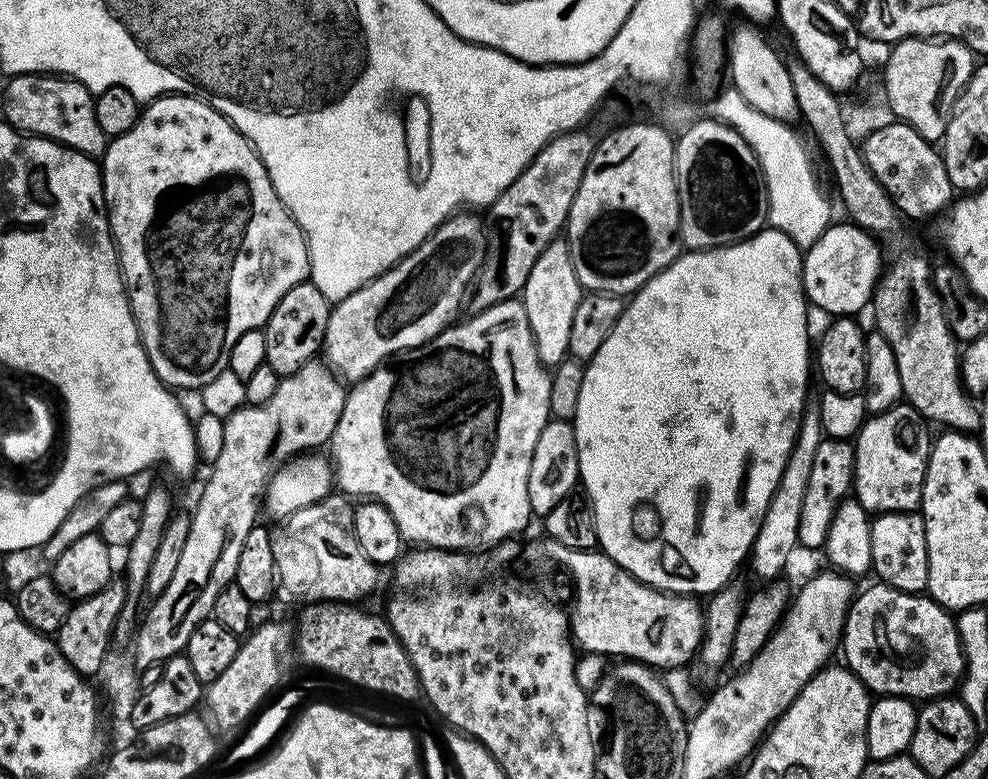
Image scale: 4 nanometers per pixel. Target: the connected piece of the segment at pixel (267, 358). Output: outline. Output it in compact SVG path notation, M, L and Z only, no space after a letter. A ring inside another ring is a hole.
M305 282L294 286L274 306L270 318L264 323L264 362L279 377L294 374L321 351L324 333L329 331L330 302L311 284Z

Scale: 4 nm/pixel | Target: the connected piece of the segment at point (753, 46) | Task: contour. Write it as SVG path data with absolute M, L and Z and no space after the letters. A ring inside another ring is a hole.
M742 26L729 31L726 38L726 62L728 75L747 107L763 116L774 120L794 119L799 115L797 98L794 94L793 82L790 81L787 63L768 46L767 42L757 33L757 29Z

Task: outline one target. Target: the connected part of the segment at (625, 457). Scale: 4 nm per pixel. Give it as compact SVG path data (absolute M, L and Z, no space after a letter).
M768 226L749 240L739 240L737 244L688 250L677 256L670 267L646 281L627 301L606 342L602 342L587 361L574 413L580 484L596 523L599 551L607 554L641 584L649 584L660 592L671 592L677 596L708 598L732 582L739 573L736 571L740 563L749 559L766 506L770 506L770 498L782 478L800 429L800 416L806 403L804 395L808 392L808 368L810 372L808 312L810 305L804 294L802 250L789 236Z

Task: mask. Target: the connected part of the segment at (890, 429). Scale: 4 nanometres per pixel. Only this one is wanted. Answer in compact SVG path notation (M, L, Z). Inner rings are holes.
M901 402L885 412L869 415L854 437L854 474L852 475L852 492L854 499L869 514L882 512L914 512L919 509L928 456L932 453L933 433L928 433L929 421L914 406Z

